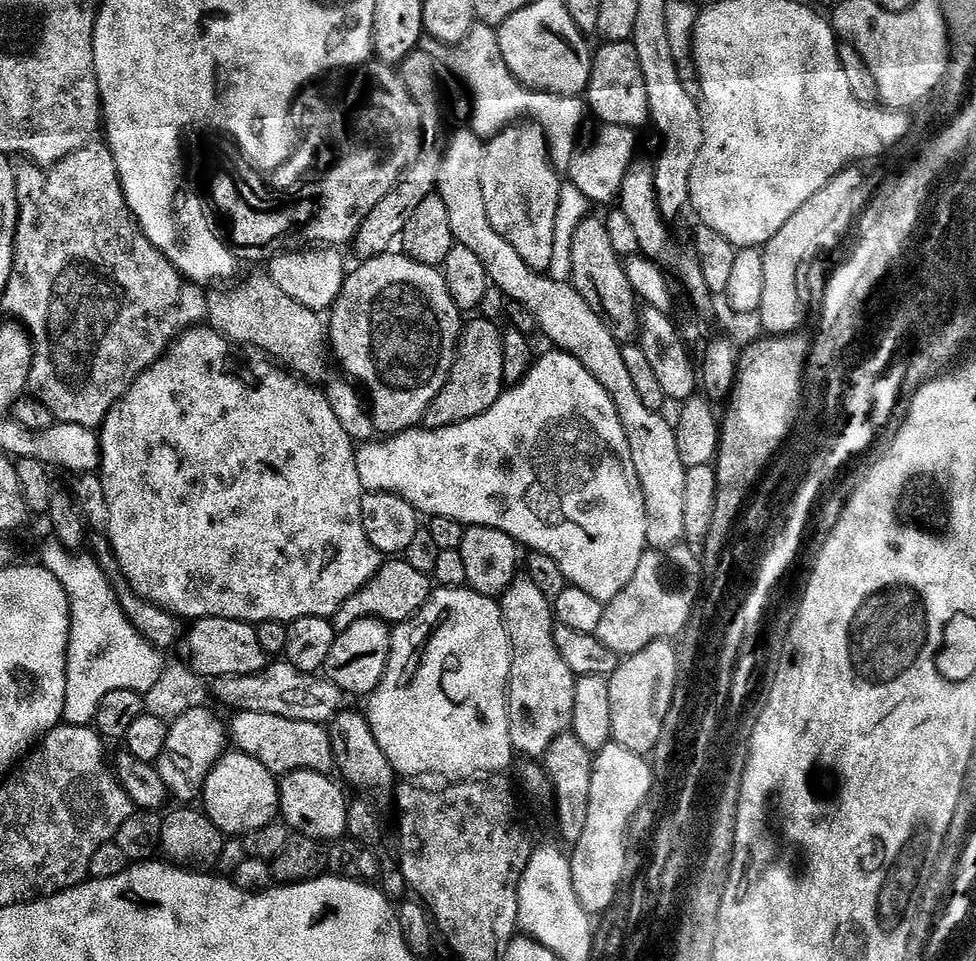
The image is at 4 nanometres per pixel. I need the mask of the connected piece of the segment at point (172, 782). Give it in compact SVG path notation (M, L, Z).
M208 706L186 710L168 724L168 737L154 767L159 772L167 795L176 802L192 802L204 790L204 780L226 751L226 726L216 720Z

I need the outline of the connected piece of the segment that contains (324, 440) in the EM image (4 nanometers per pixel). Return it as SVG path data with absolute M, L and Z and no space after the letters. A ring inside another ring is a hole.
M197 326L188 329L186 332L181 332L172 344L172 347L165 352L164 357L158 362L154 362L154 366L150 366L146 369L132 384L131 390L112 407L110 414L106 414L104 423L98 432L100 447L98 475L102 482L102 489L105 491L105 502L108 507L108 521L106 523L106 530L108 530L108 533L106 533L106 539L112 546L112 555L116 557L119 575L127 578L128 585L130 585L143 600L148 600L151 604L157 604L158 607L165 608L168 612L174 612L177 616L188 622L205 620L206 618L230 618L231 620L241 620L253 626L264 622L270 622L271 620L277 620L278 623L289 625L293 620L306 618L307 616L335 617L336 611L338 611L359 588L366 586L366 582L380 569L382 563L381 553L377 552L376 547L369 542L366 538L366 534L362 530L362 522L360 521L360 498L362 489L360 487L360 479L358 478L358 470L356 469L356 448L354 447L354 441L348 437L346 430L342 430L341 424L338 423L338 418L334 418L334 410L330 406L327 395L325 395L323 391L315 392L315 390L312 389L315 387L307 386L299 379L288 375L285 371L279 370L277 367L268 364L265 364L266 366L255 372L254 369L247 368L244 364L239 364L239 362L236 361L235 354L232 352L235 352L233 345L229 344L224 337L212 331L211 327ZM188 510L190 510L190 524L192 524L194 520L196 520L196 524L204 524L204 546L206 546L206 544L210 546L212 542L216 544L216 540L218 540L218 546L220 546L220 548L218 548L218 554L216 554L216 550L212 550L212 548L208 548L208 550L204 548L204 560L194 560L194 562L188 562L186 558L174 556L174 540L176 540L176 534L194 534L194 536L198 534L198 536L200 536L200 530L188 530L188 526L182 526L182 530L178 530L178 528L176 528L176 530L170 530L172 536L174 536L174 538L170 538L170 540L168 540L168 538L158 538L158 534L154 534L154 532L158 532L158 526L160 526L160 532L164 532L164 530L166 530L166 528L164 528L166 522L188 516Z

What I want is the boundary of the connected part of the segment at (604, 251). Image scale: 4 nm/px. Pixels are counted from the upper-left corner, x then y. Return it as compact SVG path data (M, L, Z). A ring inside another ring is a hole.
M589 214L574 230L570 246L570 266L571 284L580 291L582 298L586 298L591 308L602 309L604 325L610 330L613 338L618 342L631 341L638 332L638 299L627 281L622 258L614 250L610 234L606 234L606 226L599 215L596 217L595 214Z

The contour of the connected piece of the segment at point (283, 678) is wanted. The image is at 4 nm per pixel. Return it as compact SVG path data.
M269 663L267 668L254 674L226 674L215 677L210 692L220 704L232 708L233 713L250 711L255 714L274 714L302 722L327 725L345 707L345 693L331 684L323 675L303 672L294 665Z

